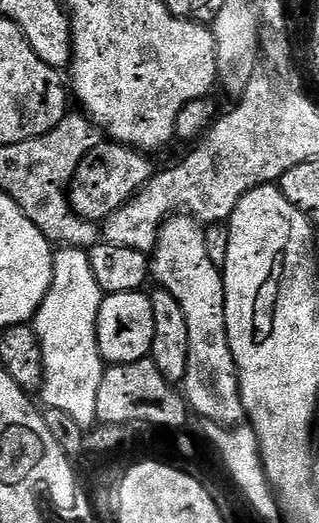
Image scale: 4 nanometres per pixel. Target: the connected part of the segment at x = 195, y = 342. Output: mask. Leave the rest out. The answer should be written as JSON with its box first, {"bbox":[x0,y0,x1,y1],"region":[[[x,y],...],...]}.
{"bbox":[150,213,245,427],"region":[[[176,213],[159,230],[159,240],[150,256],[150,278],[162,290],[177,297],[189,325],[189,369],[185,373],[181,390],[187,406],[208,424],[233,427],[245,419],[243,401],[239,392],[239,370],[229,349],[225,325],[225,289],[223,272],[209,261],[205,250],[205,230],[198,219]]]}

